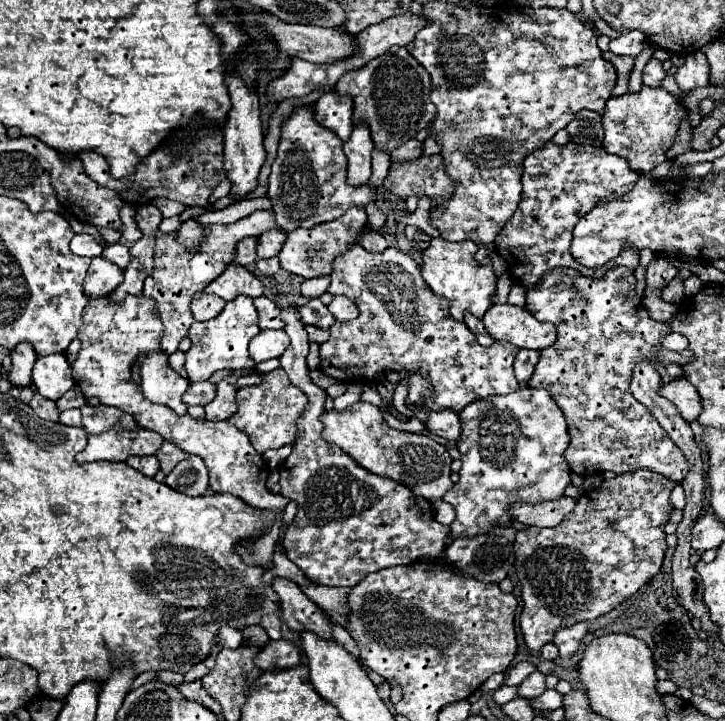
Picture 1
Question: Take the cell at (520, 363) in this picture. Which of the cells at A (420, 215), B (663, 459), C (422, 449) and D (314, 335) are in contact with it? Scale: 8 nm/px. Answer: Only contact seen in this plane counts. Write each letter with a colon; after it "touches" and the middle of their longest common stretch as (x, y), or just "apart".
A: apart
B: touches (534, 368)
C: apart
D: apart

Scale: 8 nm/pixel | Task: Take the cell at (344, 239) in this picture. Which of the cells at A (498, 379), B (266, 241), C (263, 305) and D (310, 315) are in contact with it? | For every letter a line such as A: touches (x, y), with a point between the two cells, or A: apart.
A: touches (338, 256)
B: touches (283, 245)
C: apart
D: apart

